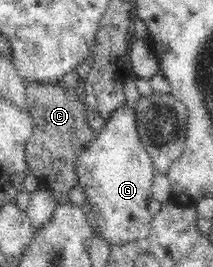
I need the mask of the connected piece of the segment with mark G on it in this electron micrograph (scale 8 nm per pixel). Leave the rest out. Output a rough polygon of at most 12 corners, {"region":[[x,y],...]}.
{"region":[[135,107],[116,109],[75,166],[110,245],[149,236],[156,169]]}

